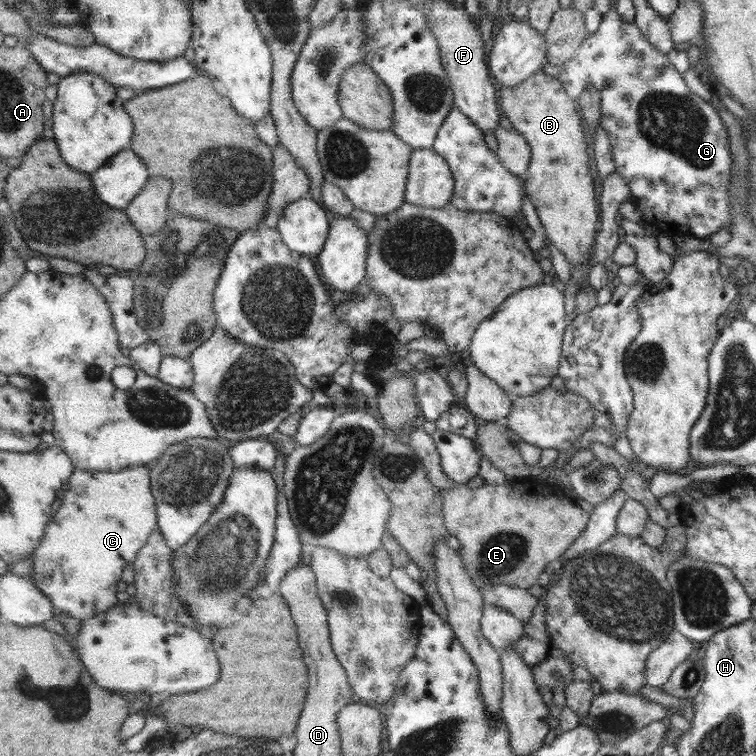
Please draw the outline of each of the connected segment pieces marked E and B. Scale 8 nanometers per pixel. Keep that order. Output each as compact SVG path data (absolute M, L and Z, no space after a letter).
M508 480L508 482L504 485L483 483L476 489L471 489L467 487L467 485L455 484L453 488L443 490L442 497L444 523L446 524L447 533L455 537L455 539L460 542L462 548L461 550L458 550L459 555L461 555L462 561L465 563L465 567L467 567L467 573L469 573L469 577L473 579L474 584L479 587L481 591L494 585L510 585L525 590L533 586L533 584L537 585L537 578L540 578L539 574L543 572L545 564L547 564L547 562L551 562L551 560L557 560L557 556L559 556L559 554L561 554L561 552L563 552L563 550L565 550L565 548L567 548L567 546L569 546L569 544L575 540L575 538L580 537L579 532L585 529L588 520L587 512L581 510L581 507L579 507L571 498L565 494L561 494L561 492L555 492L554 489L547 488L546 484L543 484L538 480L533 481L531 484L525 484L525 486L521 484L521 480Z
M542 72L531 74L513 88L502 87L500 99L504 114L530 148L524 192L536 210L546 238L570 265L579 266L590 257L597 208L587 167L587 143L575 104L567 97L559 79Z

